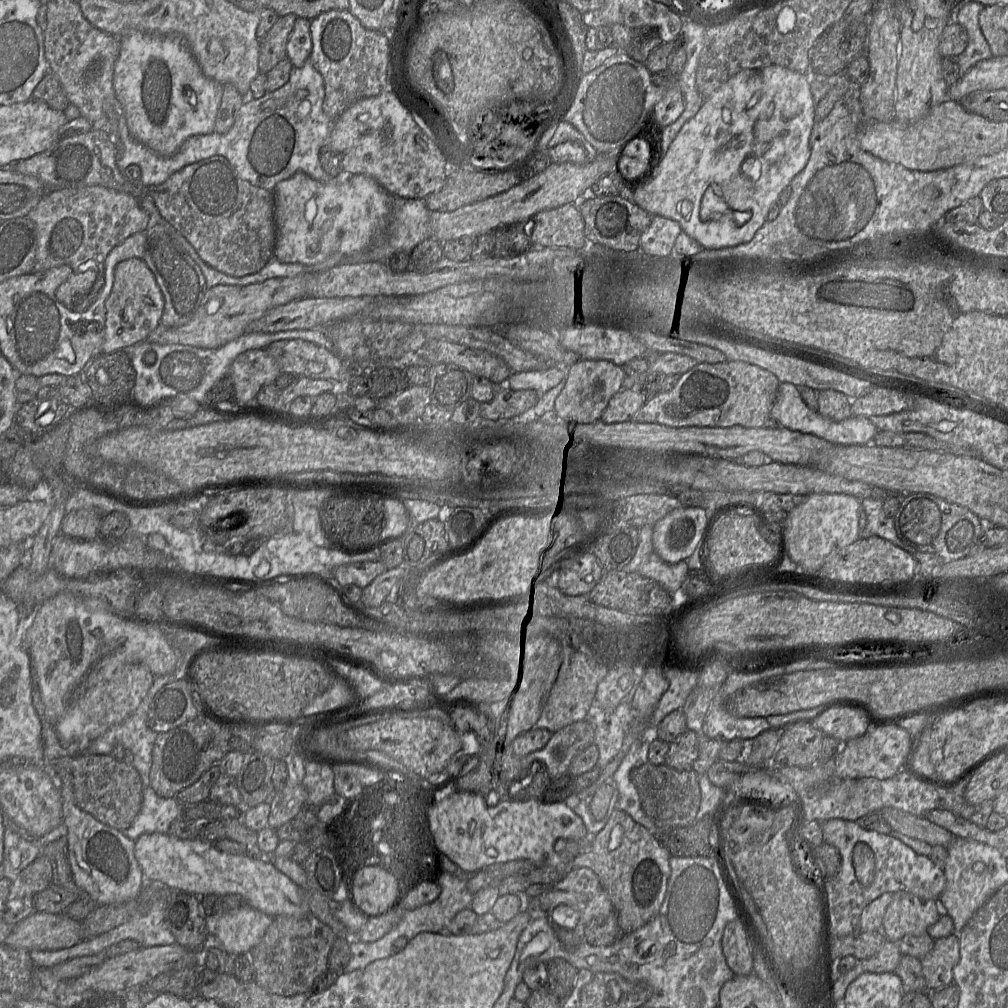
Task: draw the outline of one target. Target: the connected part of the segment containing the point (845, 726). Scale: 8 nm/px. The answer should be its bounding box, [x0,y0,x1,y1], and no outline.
[812,707,868,743]

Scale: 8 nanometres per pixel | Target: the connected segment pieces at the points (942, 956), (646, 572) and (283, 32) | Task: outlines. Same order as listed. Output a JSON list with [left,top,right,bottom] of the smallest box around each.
[[920,933,959,992],[638,552,688,593],[259,14,297,74]]

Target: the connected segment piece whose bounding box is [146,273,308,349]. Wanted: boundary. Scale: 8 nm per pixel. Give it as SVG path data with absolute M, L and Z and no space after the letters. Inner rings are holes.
M305 273L294 277L270 278L245 286L216 285L206 289L201 304L190 322L176 328L168 328L160 323L146 341L162 345L182 344L216 349L244 335L248 324L261 318L269 310L305 297L308 297Z

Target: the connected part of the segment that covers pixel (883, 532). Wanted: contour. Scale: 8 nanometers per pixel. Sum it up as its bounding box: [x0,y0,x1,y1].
[859,498,917,554]

